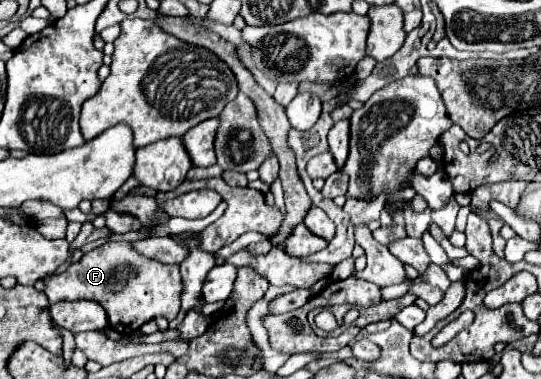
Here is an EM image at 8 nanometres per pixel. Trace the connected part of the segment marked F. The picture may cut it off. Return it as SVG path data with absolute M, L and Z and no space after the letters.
M106 242L84 254L78 262L62 274L44 276L46 296L50 302L60 300L94 300L106 314L110 328L120 334L136 332L142 324L162 316L174 320L180 312L180 270L178 264L160 264L156 260L144 258L128 242Z

